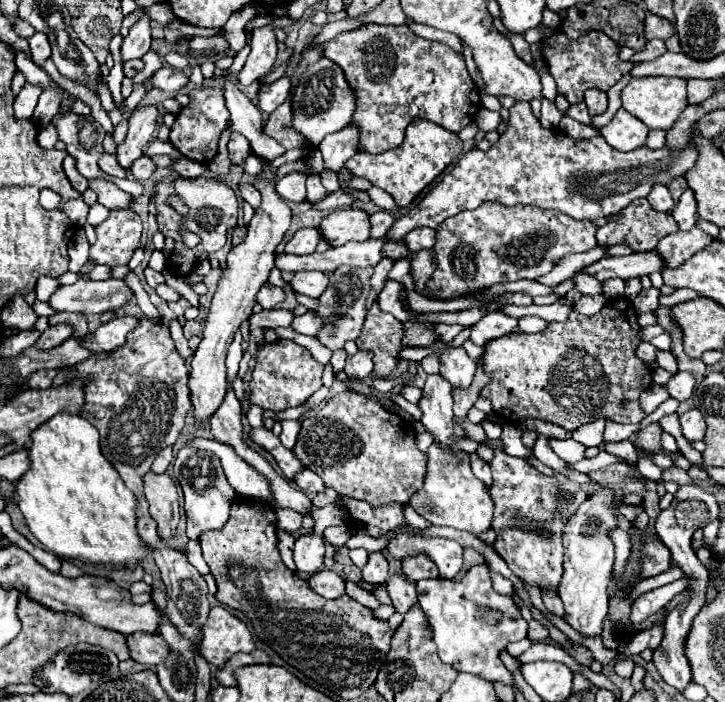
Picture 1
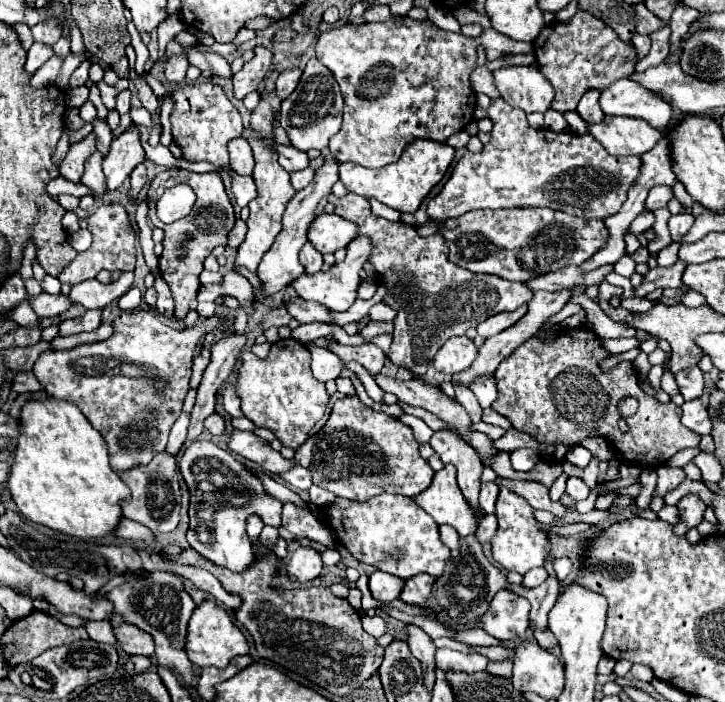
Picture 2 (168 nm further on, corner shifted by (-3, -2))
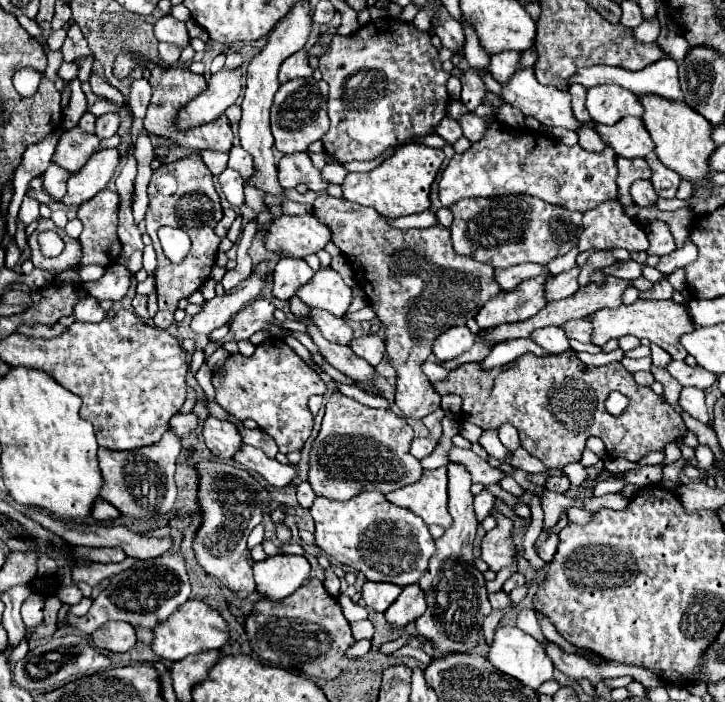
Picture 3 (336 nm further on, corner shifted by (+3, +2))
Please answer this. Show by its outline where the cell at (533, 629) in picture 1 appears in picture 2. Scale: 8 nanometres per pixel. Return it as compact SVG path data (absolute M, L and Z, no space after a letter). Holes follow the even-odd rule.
M554 574L548 576L548 580L536 588L524 588L522 586L509 583L508 589L524 598L528 598L528 602L532 604L530 610L530 622L534 624L532 628L544 628L548 630L548 612L554 606L558 594L560 594L560 584L556 580Z

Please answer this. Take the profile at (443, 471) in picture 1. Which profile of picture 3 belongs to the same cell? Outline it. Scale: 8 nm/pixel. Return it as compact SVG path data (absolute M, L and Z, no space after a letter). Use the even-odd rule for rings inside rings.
M446 466L436 470L424 470L422 478L416 484L386 494L386 500L396 506L408 508L416 516L420 516L424 524L438 524L446 528L450 526L450 514L446 510L446 486Z

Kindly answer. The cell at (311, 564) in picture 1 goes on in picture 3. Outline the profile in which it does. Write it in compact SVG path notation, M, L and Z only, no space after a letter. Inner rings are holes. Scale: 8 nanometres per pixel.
M274 556L264 562L254 562L256 592L272 602L280 602L294 594L310 574L310 564L304 556Z

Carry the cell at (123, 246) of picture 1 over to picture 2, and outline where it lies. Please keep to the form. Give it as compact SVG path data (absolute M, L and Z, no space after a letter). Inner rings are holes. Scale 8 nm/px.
M106 204L100 206L90 218L88 218L88 230L92 232L94 240L92 246L84 252L78 252L78 256L70 262L70 266L58 276L58 280L64 284L78 284L88 278L96 278L100 270L134 270L136 262L136 232L130 224L130 216L124 206L120 204Z

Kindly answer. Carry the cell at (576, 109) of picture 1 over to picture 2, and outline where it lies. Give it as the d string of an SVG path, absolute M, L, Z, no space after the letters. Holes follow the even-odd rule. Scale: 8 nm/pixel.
M606 116L598 124L588 124L588 132L612 156L642 156L662 138L660 130L652 130L648 122L620 116Z

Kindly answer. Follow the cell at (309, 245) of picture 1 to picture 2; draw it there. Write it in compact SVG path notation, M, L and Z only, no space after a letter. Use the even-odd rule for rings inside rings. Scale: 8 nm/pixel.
M306 242L300 250L300 262L306 266L306 274L314 274L322 268L322 254L310 242Z

